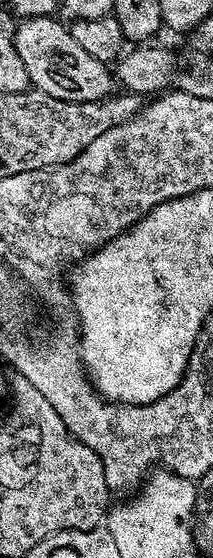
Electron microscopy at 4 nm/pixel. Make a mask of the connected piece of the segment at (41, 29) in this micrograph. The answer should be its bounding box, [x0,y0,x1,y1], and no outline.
[16,16,112,103]

